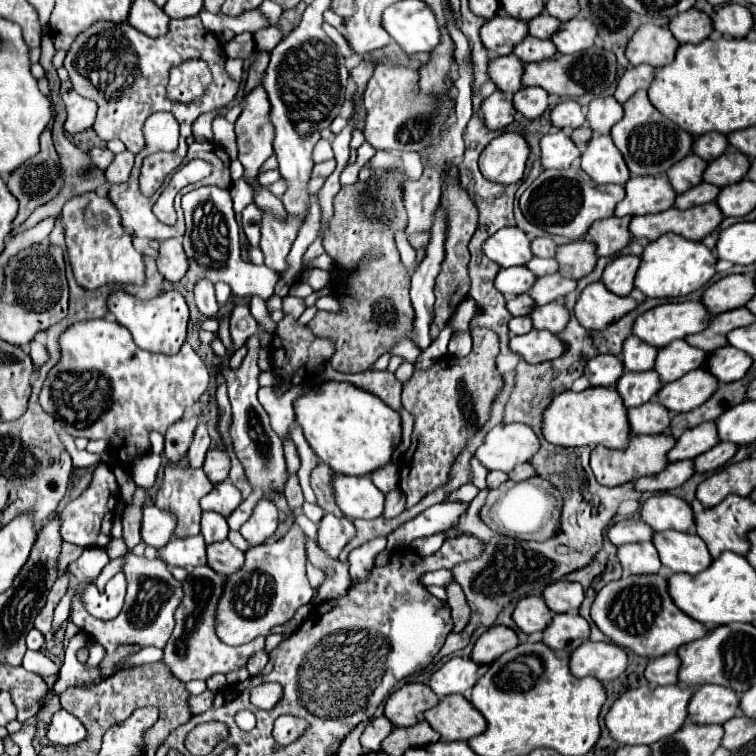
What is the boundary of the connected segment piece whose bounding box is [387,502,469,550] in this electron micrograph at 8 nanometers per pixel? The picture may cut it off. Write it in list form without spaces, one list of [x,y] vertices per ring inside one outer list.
[[[467,502],[433,504],[431,508],[421,512],[417,518],[405,522],[403,526],[399,526],[399,530],[389,534],[387,536],[387,540],[389,540],[387,548],[395,550],[395,548],[401,548],[401,546],[409,546],[415,538],[431,536],[431,534],[437,534],[437,532],[443,532],[447,528],[457,526],[459,518],[467,510],[467,506],[469,506]]]

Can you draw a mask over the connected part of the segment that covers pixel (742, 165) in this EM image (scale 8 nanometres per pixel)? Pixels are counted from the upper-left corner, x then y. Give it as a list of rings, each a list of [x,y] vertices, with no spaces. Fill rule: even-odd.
[[[729,146],[725,150],[725,154],[721,154],[717,160],[709,162],[709,166],[703,174],[703,180],[709,184],[715,184],[719,188],[725,188],[725,186],[741,182],[747,174],[749,166],[751,166],[749,158],[743,152]]]

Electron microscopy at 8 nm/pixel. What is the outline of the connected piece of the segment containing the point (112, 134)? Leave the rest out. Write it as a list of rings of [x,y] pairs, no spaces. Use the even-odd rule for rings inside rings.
[[[191,16],[171,20],[169,36],[161,38],[149,38],[143,32],[129,26],[127,22],[97,22],[77,36],[71,50],[67,52],[65,68],[71,74],[73,88],[81,92],[85,98],[91,98],[99,104],[97,120],[93,126],[97,136],[101,140],[119,138],[127,146],[127,150],[139,154],[145,148],[141,128],[153,112],[171,112],[179,122],[181,130],[179,146],[187,146],[185,140],[191,134],[193,120],[203,112],[227,106],[235,98],[237,82],[233,82],[225,72],[225,60],[227,54],[223,50],[223,44],[219,52],[219,36],[205,30],[199,16]],[[187,58],[203,58],[213,74],[213,82],[205,90],[203,98],[193,100],[189,104],[173,103],[167,98],[169,70]]]

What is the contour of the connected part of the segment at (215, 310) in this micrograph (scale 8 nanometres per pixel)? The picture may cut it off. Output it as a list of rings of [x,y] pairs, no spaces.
[[[199,280],[195,284],[195,304],[199,308],[199,312],[205,318],[217,318],[219,314],[219,304],[215,300],[215,290],[213,290],[213,282],[207,280]]]

